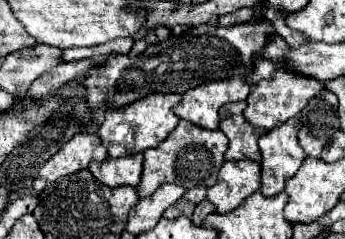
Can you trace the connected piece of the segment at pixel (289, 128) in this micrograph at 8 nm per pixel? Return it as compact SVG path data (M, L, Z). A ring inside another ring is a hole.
M289 119L261 137L261 193L265 197L281 193L285 189L285 181L297 173L307 157L297 141L297 135L299 121Z

